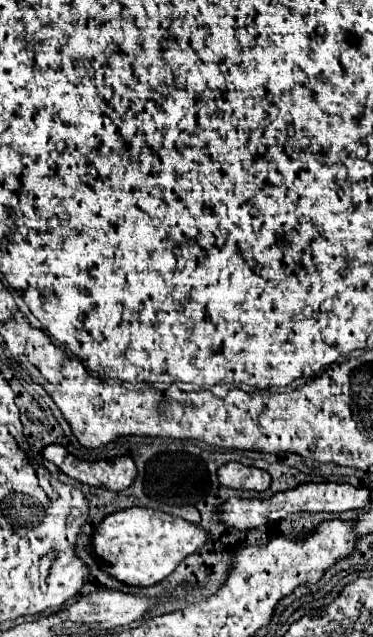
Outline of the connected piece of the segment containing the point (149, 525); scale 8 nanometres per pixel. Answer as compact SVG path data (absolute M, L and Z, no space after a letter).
M131 507L103 519L93 535L93 551L111 577L127 585L147 587L173 573L187 555L205 545L205 539L209 539L209 535L195 523L185 523L185 519L149 507Z

